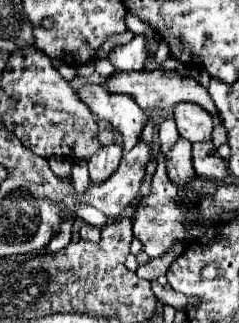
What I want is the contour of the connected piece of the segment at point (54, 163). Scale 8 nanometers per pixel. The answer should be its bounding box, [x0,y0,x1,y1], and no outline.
[48,156,71,178]

